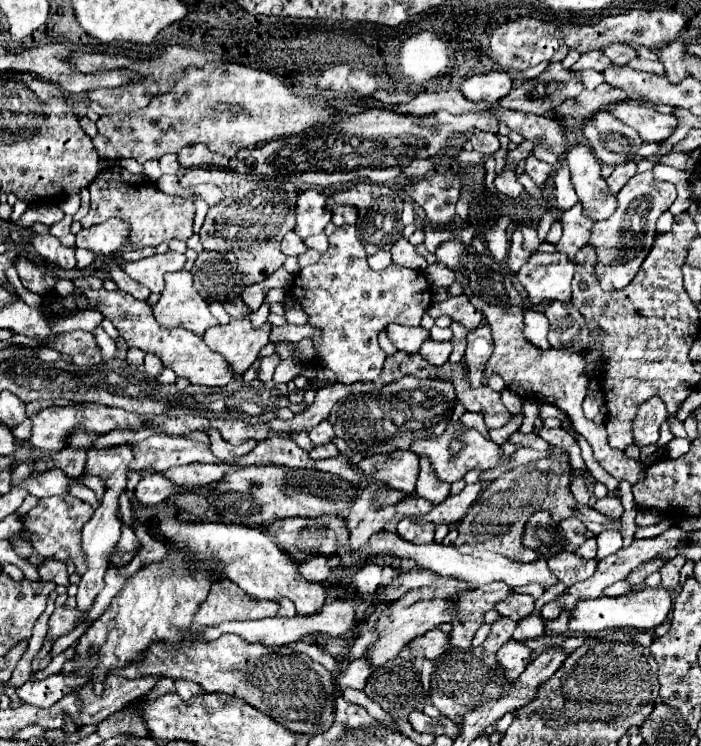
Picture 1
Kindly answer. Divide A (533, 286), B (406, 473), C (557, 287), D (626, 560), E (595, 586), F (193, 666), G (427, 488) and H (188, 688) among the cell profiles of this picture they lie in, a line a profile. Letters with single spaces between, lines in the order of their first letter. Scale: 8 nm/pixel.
A C
B
D E
F
G
H

